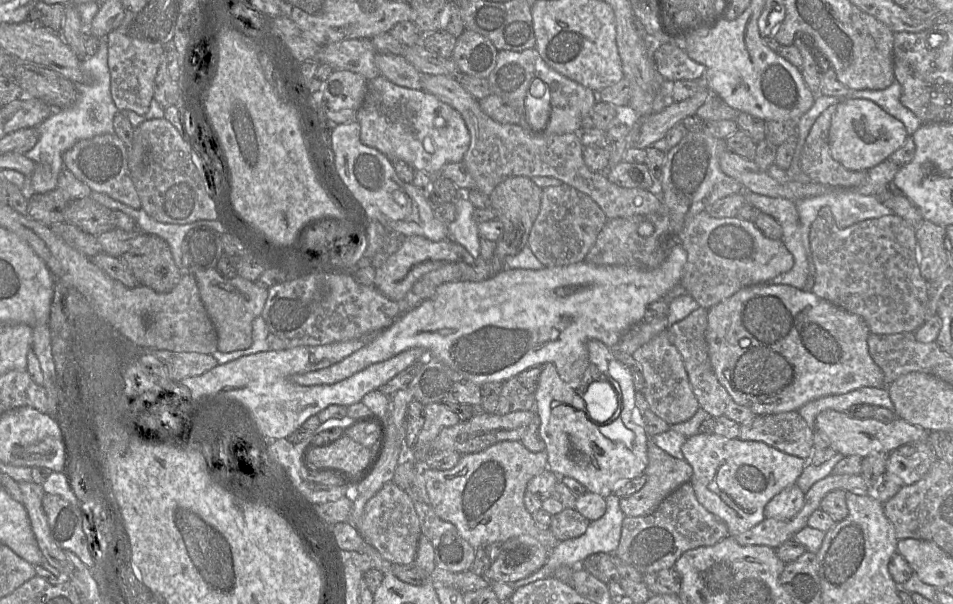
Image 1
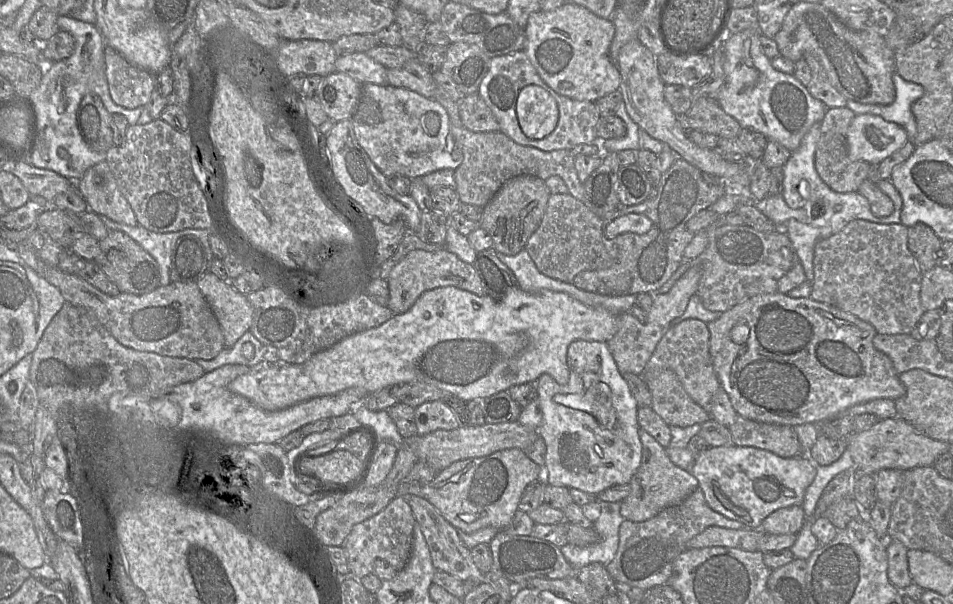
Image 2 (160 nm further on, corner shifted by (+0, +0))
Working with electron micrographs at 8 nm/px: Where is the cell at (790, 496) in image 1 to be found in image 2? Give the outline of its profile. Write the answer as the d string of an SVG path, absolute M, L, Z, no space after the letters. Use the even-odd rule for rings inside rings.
M793 505L777 509L769 514L760 528L766 534L798 534L806 519L802 506Z

